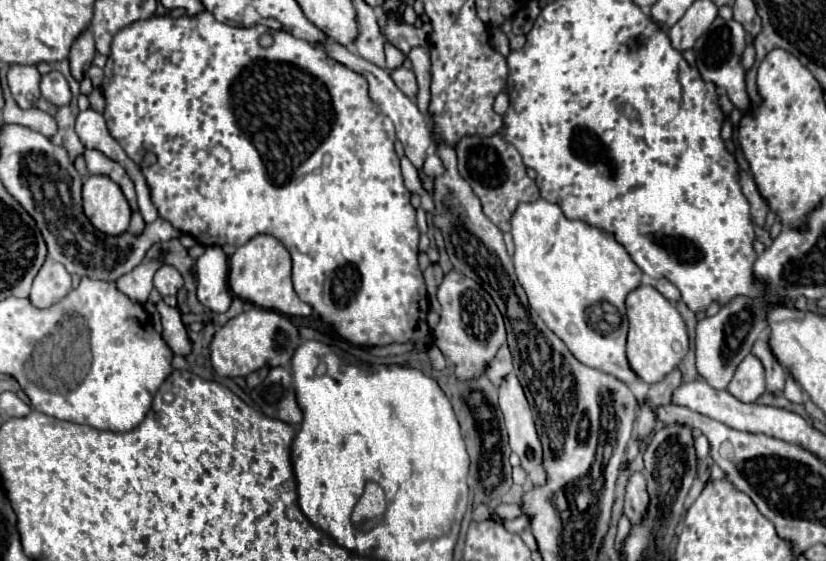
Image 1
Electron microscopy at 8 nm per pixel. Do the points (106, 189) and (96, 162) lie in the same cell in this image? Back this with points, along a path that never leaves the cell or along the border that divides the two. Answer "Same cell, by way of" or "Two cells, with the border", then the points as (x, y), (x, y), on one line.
Two cells, with the border (88, 174), (104, 175), (115, 181), (125, 194), (132, 213)

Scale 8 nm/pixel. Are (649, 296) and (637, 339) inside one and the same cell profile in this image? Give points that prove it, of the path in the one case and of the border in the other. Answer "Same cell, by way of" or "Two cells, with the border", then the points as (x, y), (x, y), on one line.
Same cell, by way of (646, 319)

